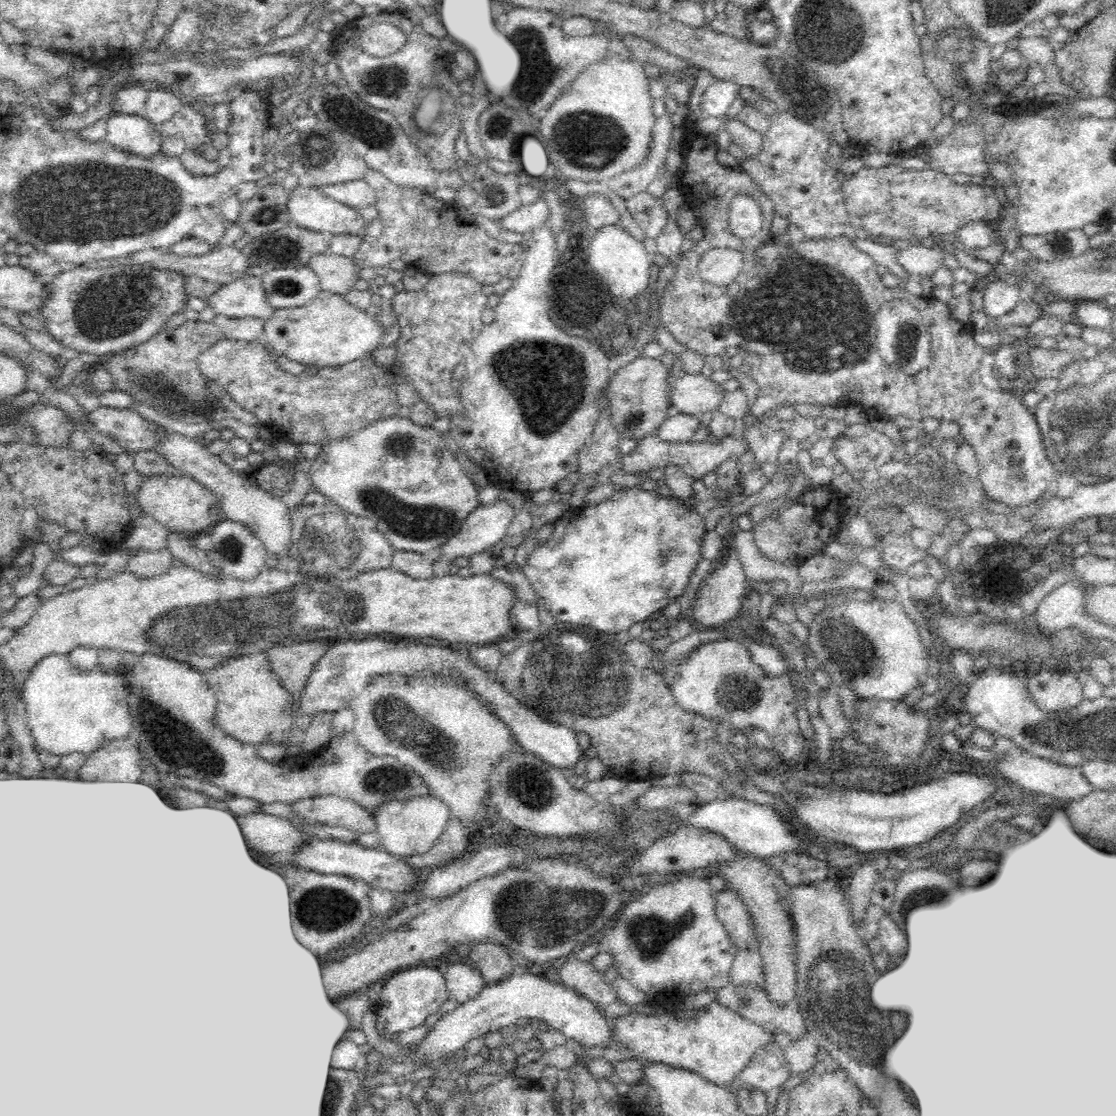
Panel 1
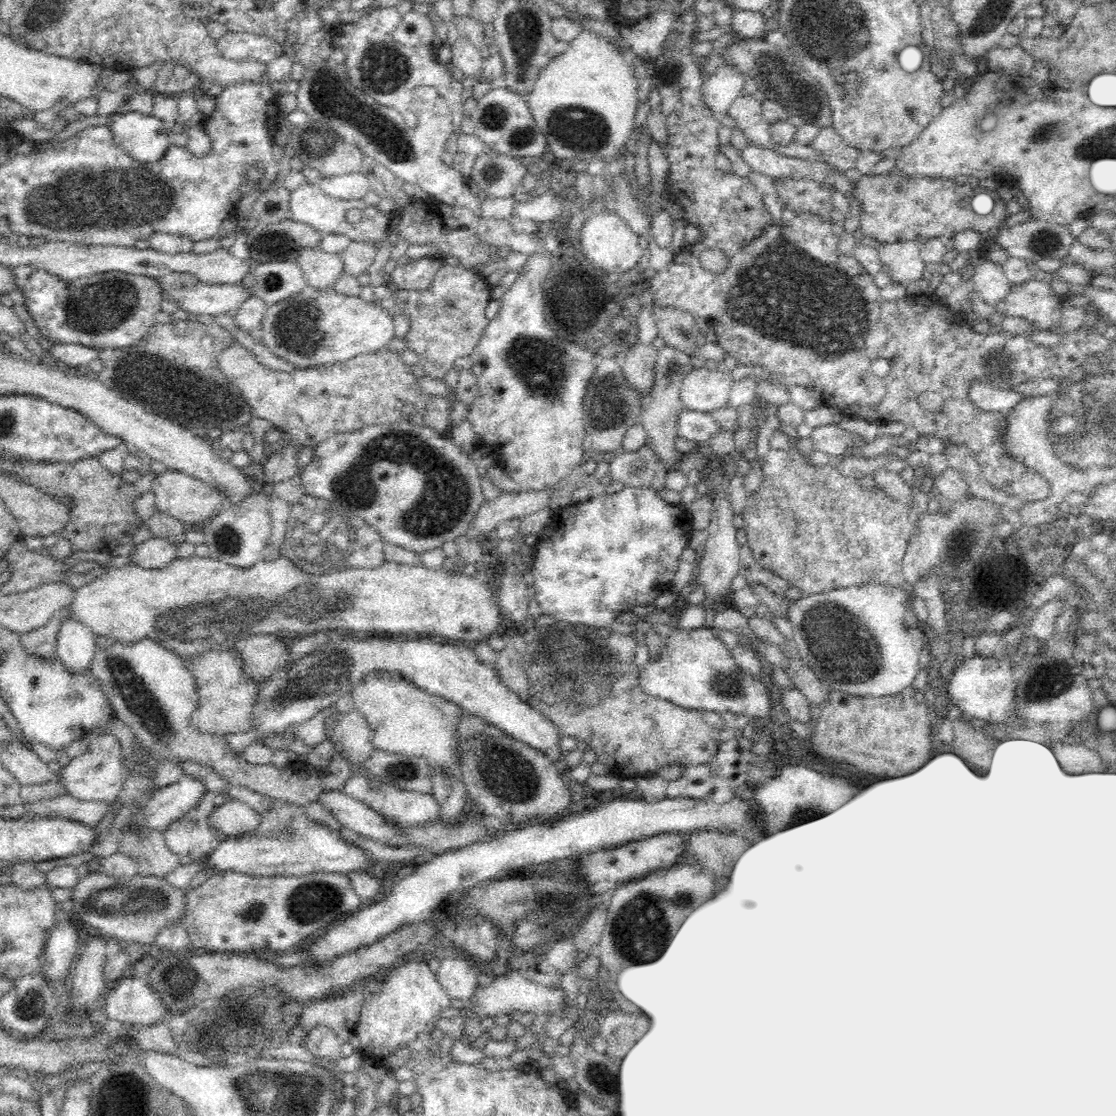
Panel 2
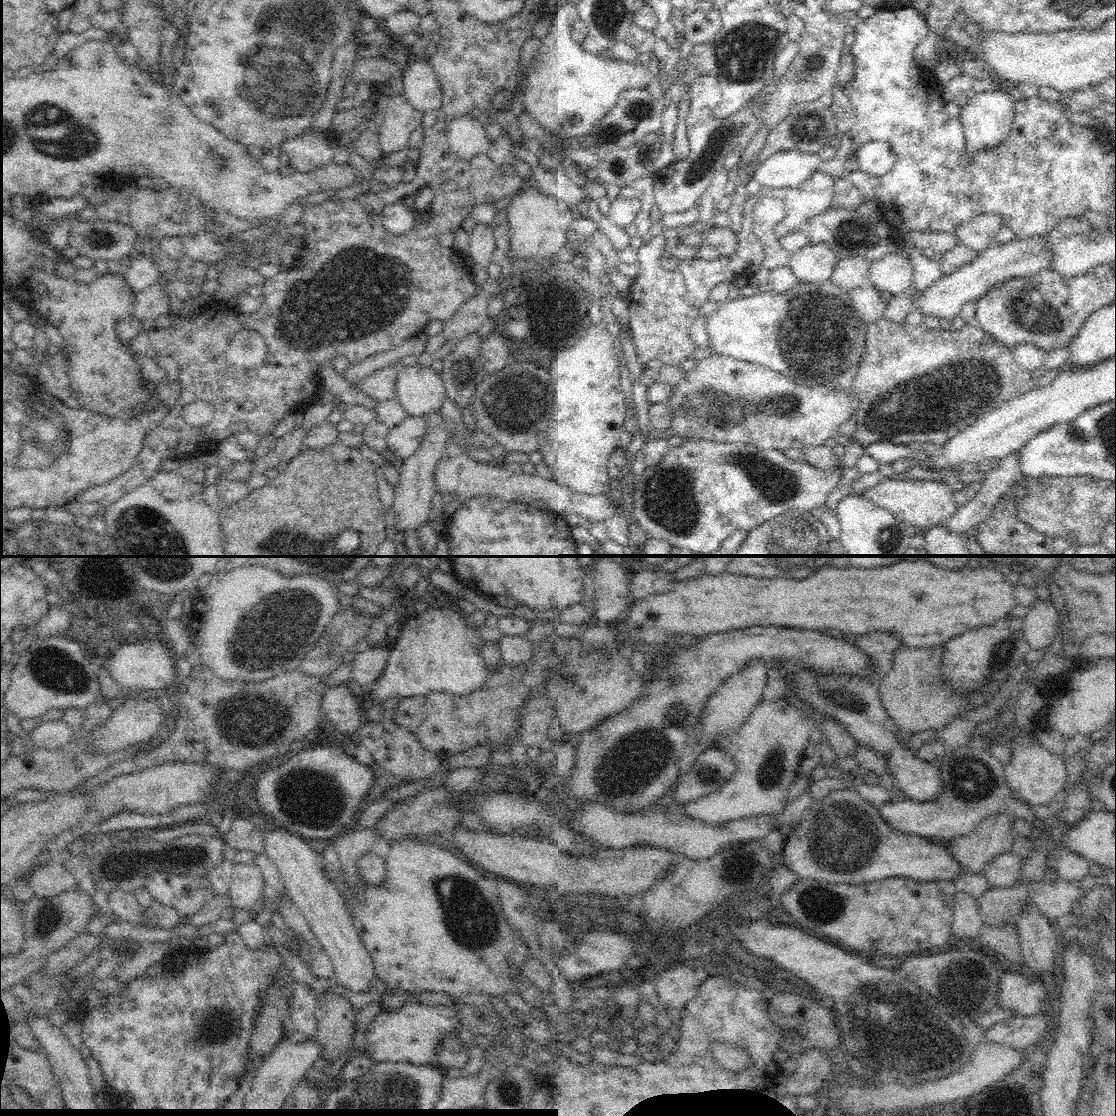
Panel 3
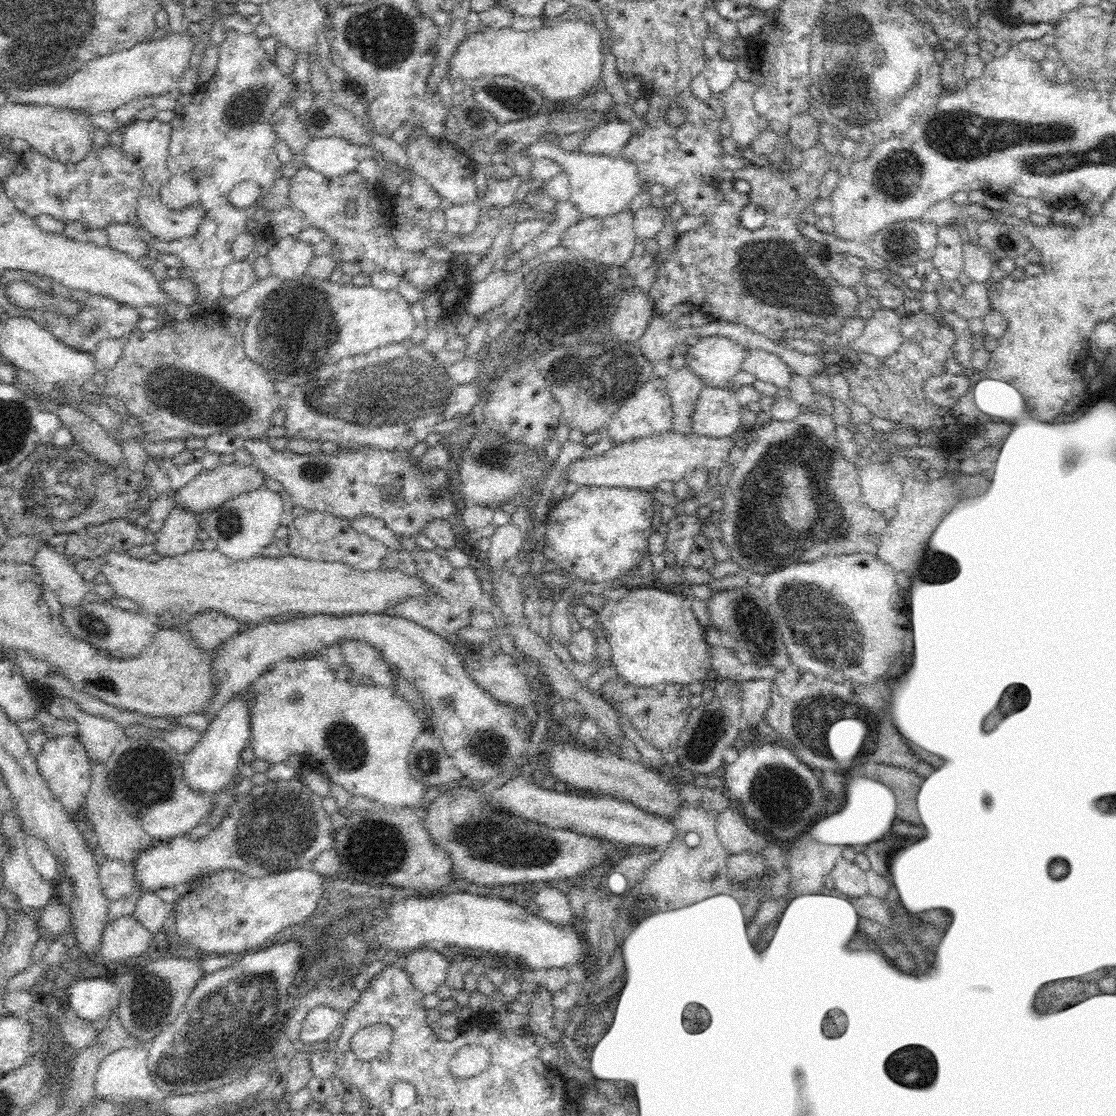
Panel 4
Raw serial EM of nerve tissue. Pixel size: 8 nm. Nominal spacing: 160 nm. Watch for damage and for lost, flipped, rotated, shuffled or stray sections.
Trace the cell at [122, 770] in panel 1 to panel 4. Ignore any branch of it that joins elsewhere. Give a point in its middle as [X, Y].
[64, 762]

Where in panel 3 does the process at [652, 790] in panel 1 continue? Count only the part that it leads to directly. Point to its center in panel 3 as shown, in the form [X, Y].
[397, 751]

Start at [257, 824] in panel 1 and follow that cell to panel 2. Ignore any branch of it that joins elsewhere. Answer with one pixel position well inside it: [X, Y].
[234, 818]

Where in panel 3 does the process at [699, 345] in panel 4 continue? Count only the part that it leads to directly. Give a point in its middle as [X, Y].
[420, 391]

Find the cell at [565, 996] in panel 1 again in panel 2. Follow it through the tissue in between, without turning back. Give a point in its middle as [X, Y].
[506, 995]

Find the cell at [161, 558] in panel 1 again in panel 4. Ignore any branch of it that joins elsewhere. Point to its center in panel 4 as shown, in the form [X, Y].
[178, 536]

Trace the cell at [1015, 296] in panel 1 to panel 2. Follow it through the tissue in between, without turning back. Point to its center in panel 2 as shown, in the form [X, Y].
[989, 280]

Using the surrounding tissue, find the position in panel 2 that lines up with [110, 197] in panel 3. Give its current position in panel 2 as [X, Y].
[1006, 196]

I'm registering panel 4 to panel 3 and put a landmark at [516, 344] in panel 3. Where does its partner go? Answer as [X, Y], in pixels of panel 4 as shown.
[604, 324]

